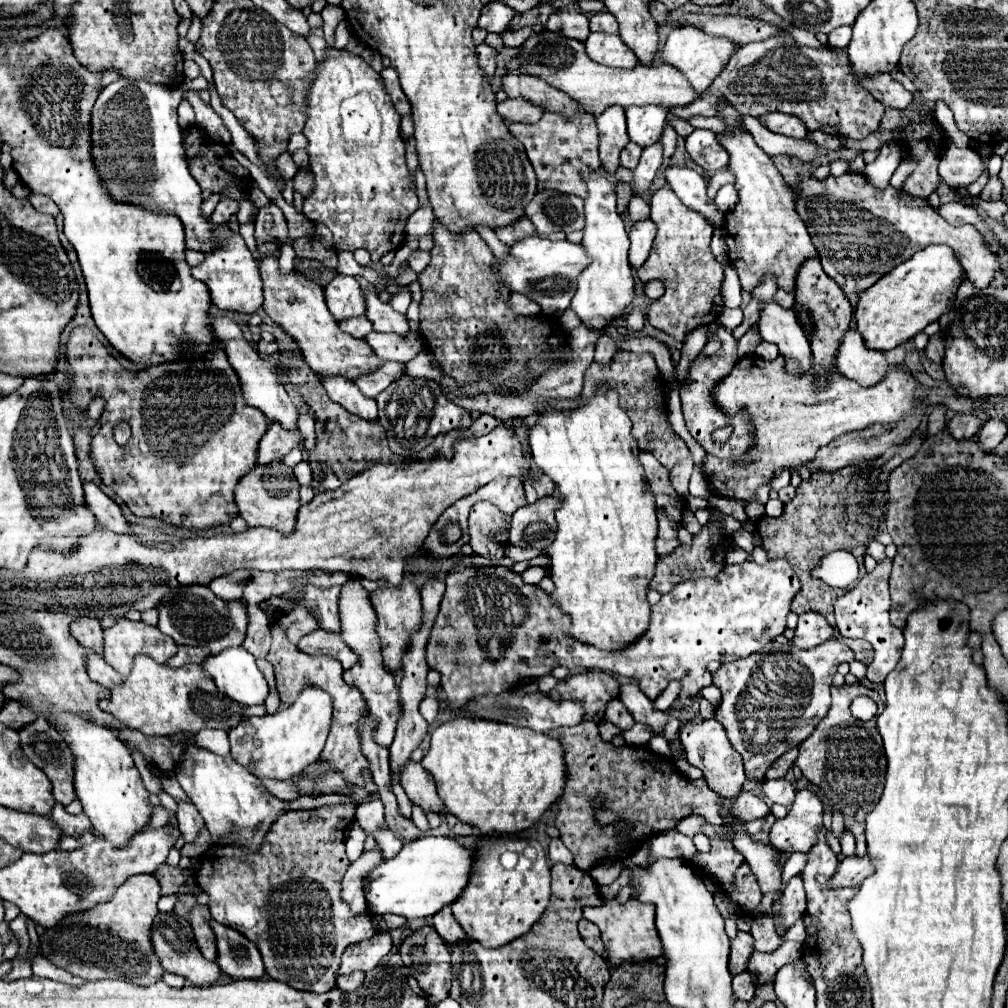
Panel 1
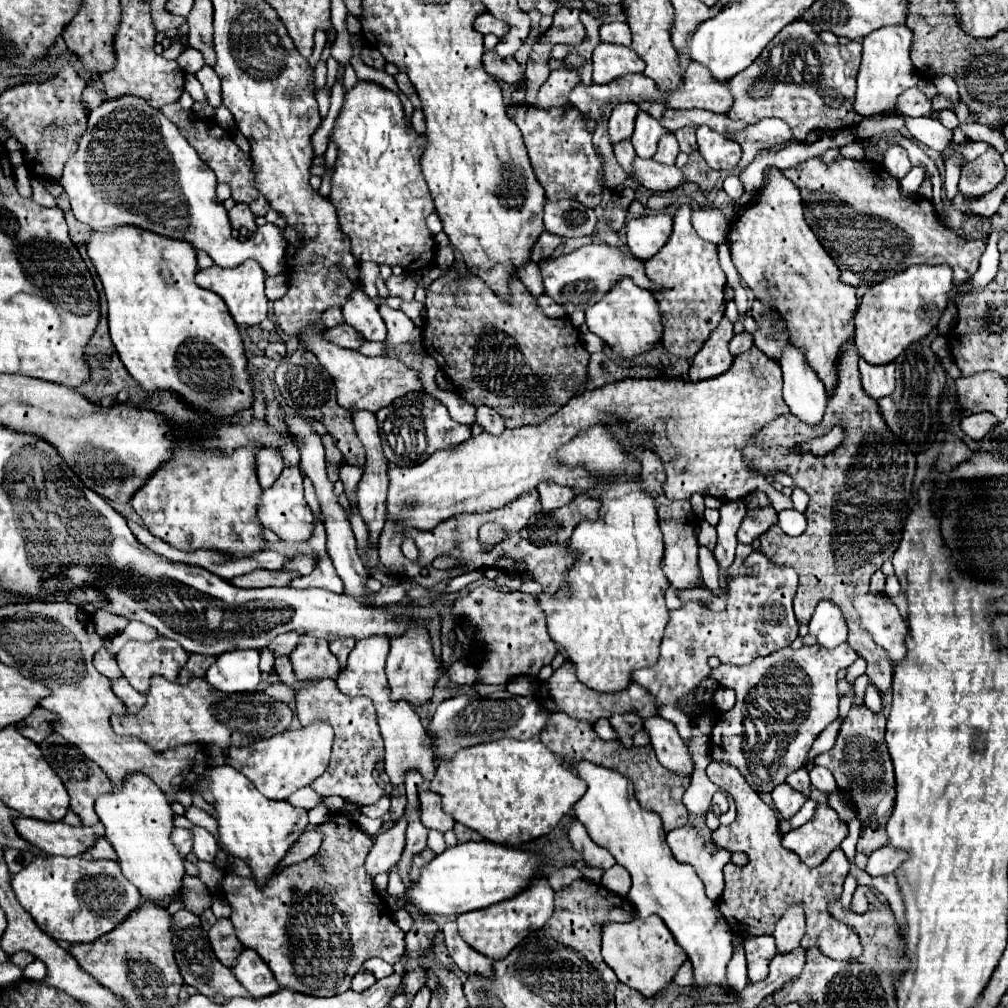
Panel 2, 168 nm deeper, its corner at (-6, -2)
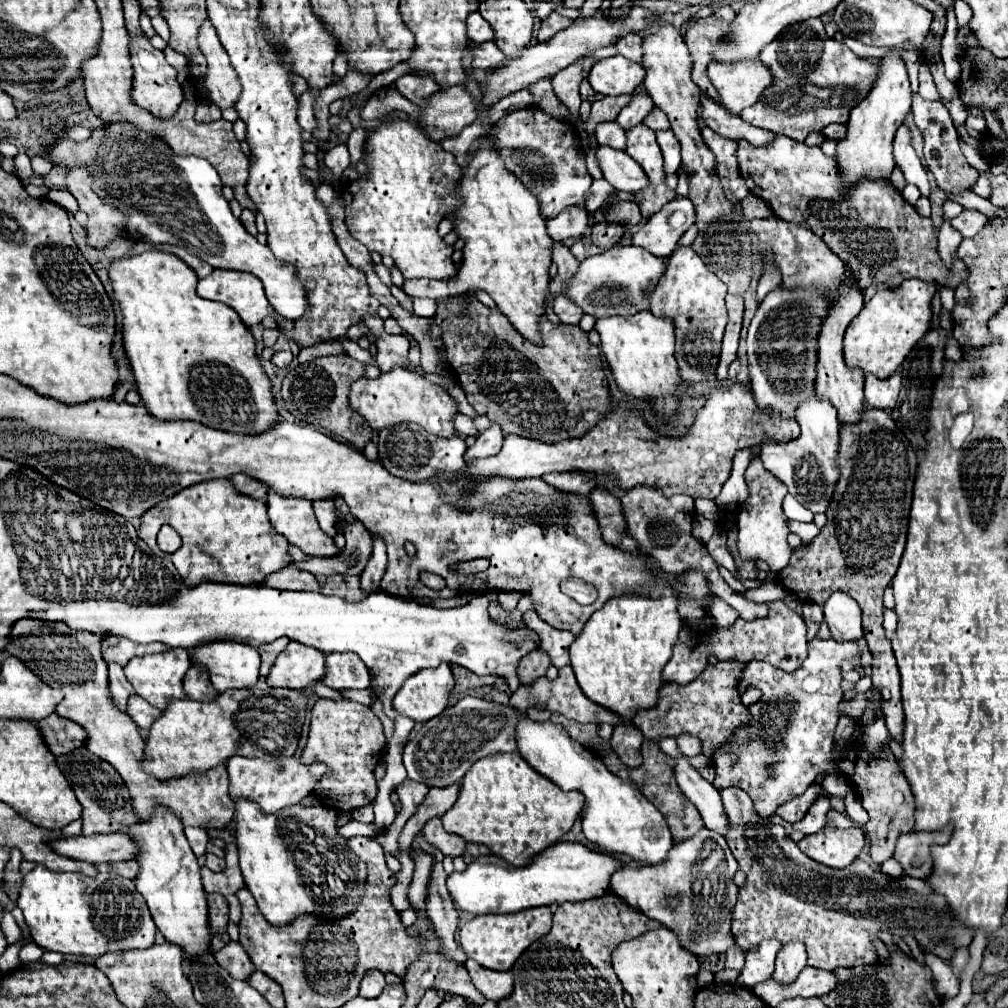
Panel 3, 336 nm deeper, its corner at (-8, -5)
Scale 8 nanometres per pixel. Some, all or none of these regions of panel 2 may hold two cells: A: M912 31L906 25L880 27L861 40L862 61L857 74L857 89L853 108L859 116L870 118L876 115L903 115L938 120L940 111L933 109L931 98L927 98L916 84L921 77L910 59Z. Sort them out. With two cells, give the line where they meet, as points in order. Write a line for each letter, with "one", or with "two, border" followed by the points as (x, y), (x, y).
A: two, border (916, 87), (907, 88), (898, 97), (896, 110), (899, 113)

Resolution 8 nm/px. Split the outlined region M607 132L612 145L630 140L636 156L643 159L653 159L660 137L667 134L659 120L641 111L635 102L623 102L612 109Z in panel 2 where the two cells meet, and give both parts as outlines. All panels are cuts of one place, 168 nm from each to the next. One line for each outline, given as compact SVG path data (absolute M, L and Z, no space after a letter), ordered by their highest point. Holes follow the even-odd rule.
M623 102L612 109L607 122L607 132L612 145L632 137L639 111L640 107L635 102Z
M639 111L635 120L634 132L629 138L636 156L643 159L653 159L658 141L664 134L667 134L667 130L663 129L659 120L645 111Z

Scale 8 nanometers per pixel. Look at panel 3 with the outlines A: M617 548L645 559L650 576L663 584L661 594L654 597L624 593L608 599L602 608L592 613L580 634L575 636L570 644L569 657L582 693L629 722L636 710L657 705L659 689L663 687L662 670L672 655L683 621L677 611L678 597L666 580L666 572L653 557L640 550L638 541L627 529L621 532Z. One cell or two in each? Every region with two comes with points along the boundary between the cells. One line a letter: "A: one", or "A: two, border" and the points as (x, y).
A: one

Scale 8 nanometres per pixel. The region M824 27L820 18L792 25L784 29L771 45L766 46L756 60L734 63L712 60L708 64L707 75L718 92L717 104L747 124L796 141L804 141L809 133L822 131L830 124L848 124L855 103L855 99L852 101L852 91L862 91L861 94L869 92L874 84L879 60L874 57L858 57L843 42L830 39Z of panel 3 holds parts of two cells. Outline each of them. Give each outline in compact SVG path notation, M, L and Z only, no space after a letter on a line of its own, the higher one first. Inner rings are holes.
M820 18L799 22L784 29L760 52L760 61L770 70L772 84L758 101L740 112L739 119L796 141L804 141L809 133L822 131L830 124L848 124L855 103L852 91L869 92L879 60L858 57L843 42L830 39L824 27Z
M712 60L707 75L718 92L717 104L734 116L759 100L760 95L772 84L772 75L760 61L741 60L720 63Z

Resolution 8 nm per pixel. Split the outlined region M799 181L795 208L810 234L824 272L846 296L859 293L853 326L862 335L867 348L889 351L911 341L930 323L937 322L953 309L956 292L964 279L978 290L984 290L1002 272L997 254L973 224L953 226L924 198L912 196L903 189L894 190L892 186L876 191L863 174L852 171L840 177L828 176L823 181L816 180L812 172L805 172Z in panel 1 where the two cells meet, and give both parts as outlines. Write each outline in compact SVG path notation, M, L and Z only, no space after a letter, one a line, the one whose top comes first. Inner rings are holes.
M847 171L840 177L828 176L819 181L812 172L805 172L799 180L799 192L795 195L795 208L810 234L824 272L834 280L846 296L862 293L871 288L879 278L888 274L896 266L906 262L929 245L947 245L957 253L960 264L964 268L965 279L970 281L978 290L990 287L996 275L1001 273L999 258L988 246L984 235L973 224L953 226L944 219L928 201L919 196L912 196L903 189L894 190L892 186L883 191L876 191L863 174Z
M947 245L926 246L888 274L884 274L871 288L859 293L858 303L853 311L853 326L862 335L867 348L879 351L892 350L899 344L911 341L918 333L925 331L930 323L937 322L942 315L953 309L956 292L964 279L964 268L962 268L960 259L952 248Z

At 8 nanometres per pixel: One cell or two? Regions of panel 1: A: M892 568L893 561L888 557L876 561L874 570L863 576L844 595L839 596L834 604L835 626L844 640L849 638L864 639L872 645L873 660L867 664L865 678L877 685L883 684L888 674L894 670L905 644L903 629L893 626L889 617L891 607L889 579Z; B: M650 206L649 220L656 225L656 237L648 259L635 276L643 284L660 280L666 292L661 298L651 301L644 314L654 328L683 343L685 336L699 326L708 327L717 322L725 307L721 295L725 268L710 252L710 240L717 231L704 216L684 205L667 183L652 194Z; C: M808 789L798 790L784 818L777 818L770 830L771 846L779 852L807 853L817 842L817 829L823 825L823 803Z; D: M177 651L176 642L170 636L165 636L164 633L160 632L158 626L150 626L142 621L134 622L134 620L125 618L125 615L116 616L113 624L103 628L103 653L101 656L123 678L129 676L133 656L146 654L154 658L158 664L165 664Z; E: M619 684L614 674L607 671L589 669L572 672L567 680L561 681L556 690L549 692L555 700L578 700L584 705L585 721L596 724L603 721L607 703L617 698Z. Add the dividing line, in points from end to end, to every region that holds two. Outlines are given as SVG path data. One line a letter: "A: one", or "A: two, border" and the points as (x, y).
A: one
B: one
C: one
D: one
E: one

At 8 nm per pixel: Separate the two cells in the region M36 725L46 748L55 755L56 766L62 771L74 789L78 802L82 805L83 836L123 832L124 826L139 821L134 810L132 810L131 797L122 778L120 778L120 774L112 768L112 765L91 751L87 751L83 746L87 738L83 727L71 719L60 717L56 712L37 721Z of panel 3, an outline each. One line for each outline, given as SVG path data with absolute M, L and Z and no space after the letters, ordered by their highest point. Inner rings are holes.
M56 712L36 722L46 748L60 756L82 747L87 738L83 727L71 719L60 717Z
M84 746L77 747L77 749L66 754L55 756L55 762L72 789L74 789L78 802L82 805L83 836L123 832L124 826L139 821L134 810L132 810L128 789L124 786L120 774L108 762L103 761L102 758L97 757L91 751L87 751Z

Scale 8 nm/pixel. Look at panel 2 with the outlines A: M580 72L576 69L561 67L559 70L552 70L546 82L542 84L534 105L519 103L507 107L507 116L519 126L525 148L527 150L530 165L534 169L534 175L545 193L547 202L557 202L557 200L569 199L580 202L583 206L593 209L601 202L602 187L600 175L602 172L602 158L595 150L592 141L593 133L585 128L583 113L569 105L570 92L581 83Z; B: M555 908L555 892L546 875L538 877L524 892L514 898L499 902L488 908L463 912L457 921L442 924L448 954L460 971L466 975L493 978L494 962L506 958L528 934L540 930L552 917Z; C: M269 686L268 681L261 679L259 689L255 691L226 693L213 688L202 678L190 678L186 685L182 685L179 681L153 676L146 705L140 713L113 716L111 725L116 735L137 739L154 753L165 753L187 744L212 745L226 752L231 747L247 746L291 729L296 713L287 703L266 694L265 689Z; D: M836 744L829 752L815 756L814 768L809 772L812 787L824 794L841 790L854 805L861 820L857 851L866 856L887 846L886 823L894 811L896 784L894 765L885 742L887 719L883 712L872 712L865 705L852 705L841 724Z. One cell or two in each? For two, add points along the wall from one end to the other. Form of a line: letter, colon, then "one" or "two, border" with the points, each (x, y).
A: two, border (568, 105), (548, 108), (533, 106)
B: two, border (457, 921), (456, 929), (459, 935), (479, 953), (495, 960)
C: one
D: two, border (815, 765), (825, 767), (833, 775), (837, 788)

